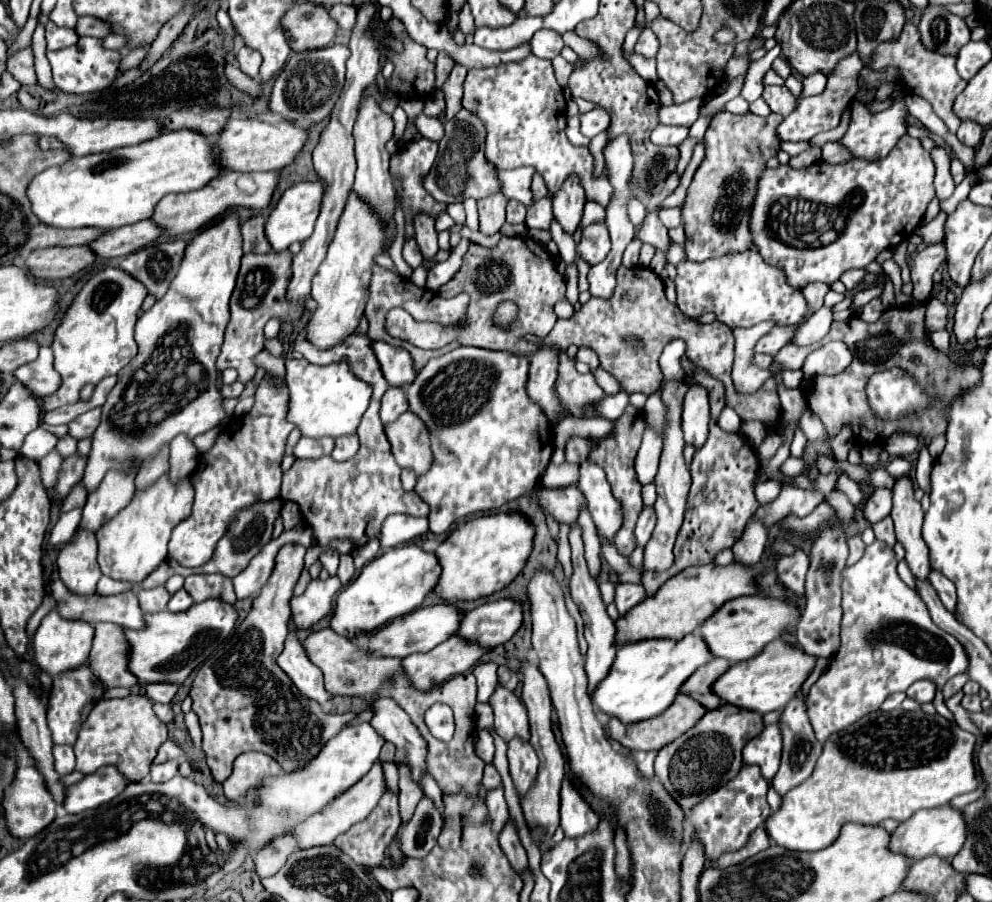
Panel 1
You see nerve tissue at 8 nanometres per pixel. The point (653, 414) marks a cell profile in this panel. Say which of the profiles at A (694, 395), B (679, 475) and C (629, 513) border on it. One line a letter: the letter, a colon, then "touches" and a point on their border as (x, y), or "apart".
A: apart
B: touches (665, 408)
C: touches (644, 417)

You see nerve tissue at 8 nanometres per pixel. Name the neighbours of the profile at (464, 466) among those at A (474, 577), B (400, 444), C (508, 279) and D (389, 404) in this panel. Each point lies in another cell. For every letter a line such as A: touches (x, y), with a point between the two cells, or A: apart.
A: touches (480, 513)
B: touches (429, 437)
C: touches (494, 349)
D: touches (406, 399)

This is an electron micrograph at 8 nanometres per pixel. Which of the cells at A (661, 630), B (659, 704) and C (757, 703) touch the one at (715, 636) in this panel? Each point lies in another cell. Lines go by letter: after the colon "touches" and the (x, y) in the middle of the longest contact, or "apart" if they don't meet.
A: touches (722, 604)
B: touches (705, 643)
C: touches (757, 654)

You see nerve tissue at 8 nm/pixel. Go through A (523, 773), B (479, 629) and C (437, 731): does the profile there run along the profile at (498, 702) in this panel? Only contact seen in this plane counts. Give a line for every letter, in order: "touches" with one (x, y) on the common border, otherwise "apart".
A: touches (518, 739)
B: apart
C: apart

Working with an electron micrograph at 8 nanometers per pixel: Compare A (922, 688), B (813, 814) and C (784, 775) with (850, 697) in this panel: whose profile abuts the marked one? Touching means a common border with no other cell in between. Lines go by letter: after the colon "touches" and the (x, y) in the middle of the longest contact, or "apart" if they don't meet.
A: touches (928, 680)
B: touches (850, 724)
C: touches (811, 724)

